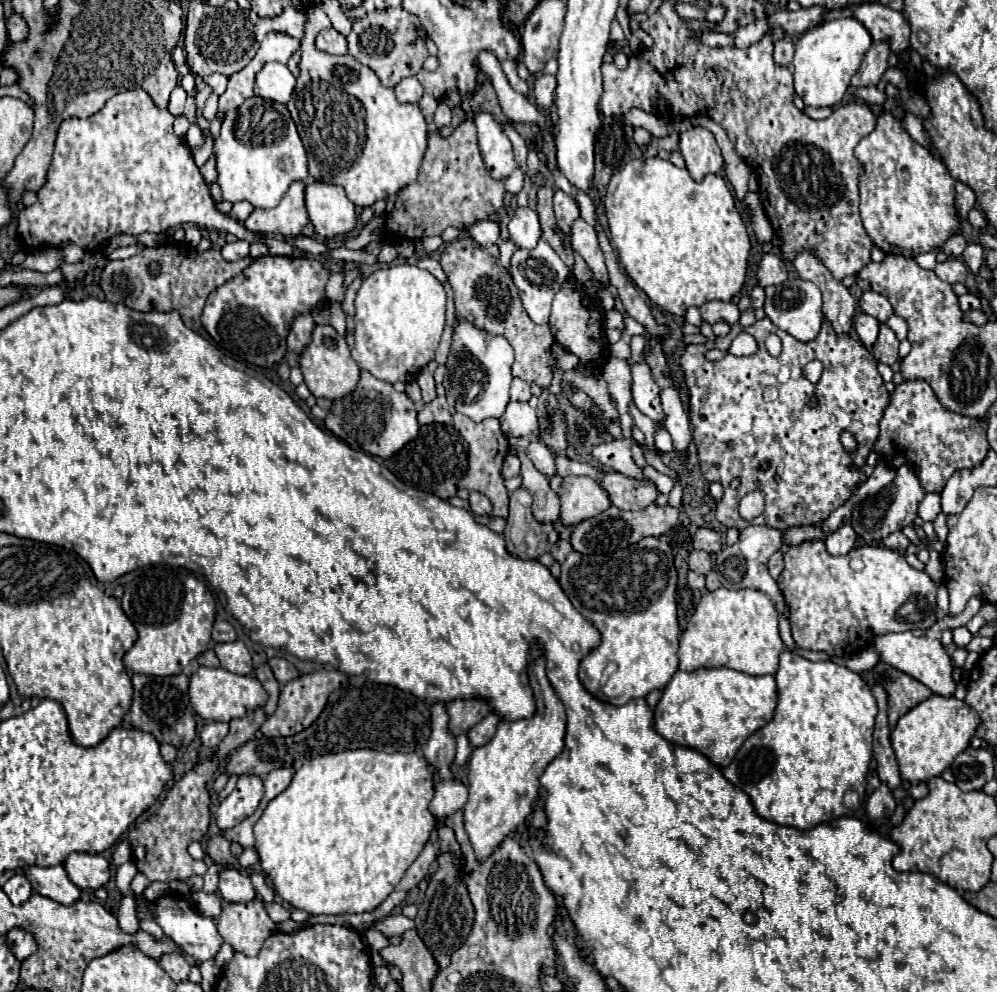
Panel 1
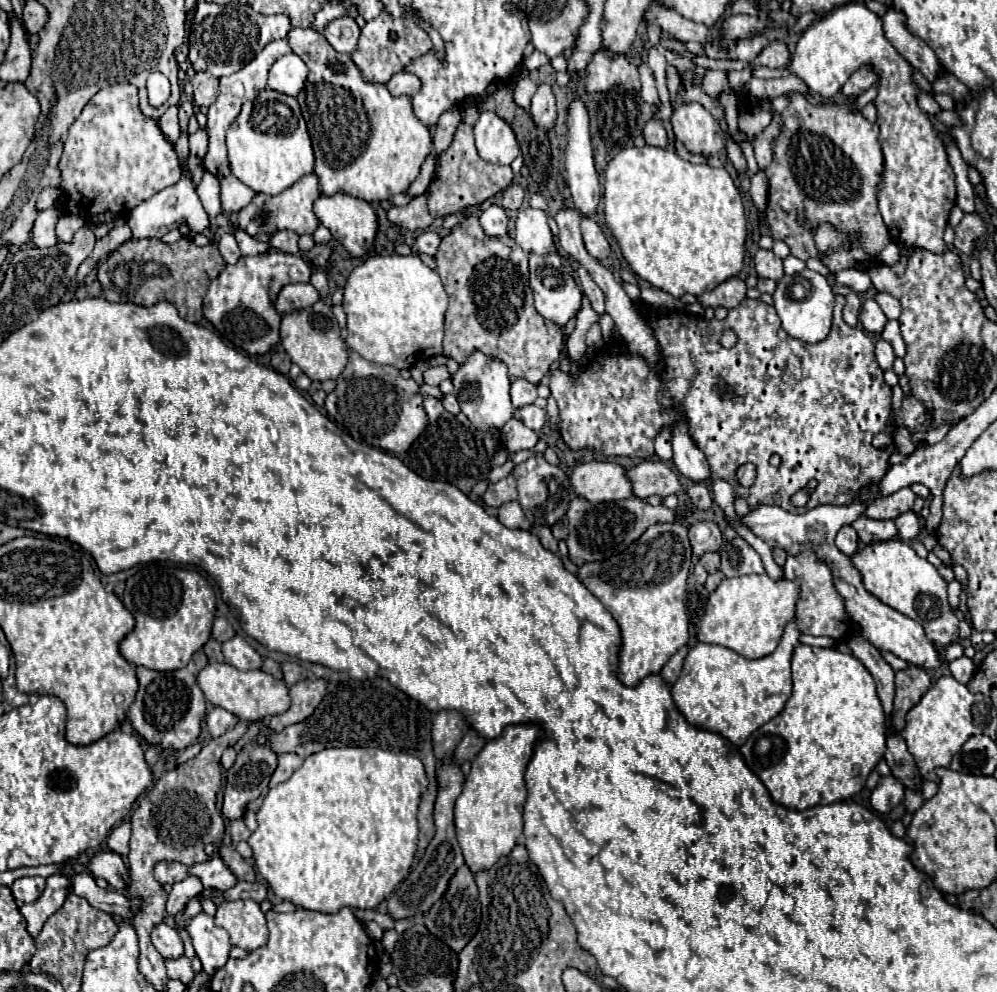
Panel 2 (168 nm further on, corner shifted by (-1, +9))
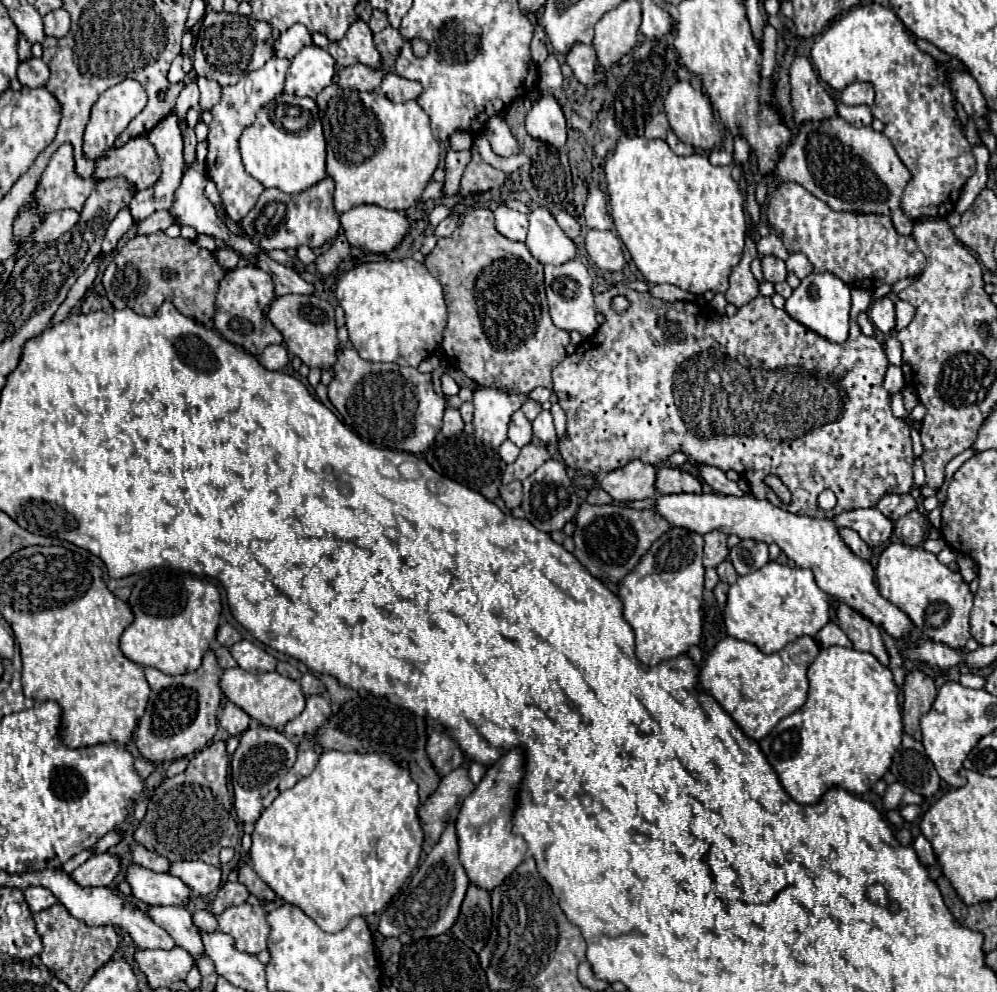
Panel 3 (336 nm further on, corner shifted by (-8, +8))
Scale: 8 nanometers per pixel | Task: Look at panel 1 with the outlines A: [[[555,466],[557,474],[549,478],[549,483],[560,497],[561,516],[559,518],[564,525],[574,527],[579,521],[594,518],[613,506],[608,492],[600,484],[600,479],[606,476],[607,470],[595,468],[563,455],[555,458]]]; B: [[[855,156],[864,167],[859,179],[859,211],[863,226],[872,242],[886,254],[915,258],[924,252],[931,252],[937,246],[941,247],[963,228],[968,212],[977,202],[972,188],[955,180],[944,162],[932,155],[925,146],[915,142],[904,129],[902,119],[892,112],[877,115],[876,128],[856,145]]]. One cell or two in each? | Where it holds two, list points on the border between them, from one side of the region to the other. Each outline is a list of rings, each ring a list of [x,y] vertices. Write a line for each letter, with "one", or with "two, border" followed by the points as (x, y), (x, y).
A: two, border (557, 474), (562, 476), (572, 474), (589, 475), (599, 481)
B: two, border (957, 181), (954, 185), (954, 204), (962, 223)

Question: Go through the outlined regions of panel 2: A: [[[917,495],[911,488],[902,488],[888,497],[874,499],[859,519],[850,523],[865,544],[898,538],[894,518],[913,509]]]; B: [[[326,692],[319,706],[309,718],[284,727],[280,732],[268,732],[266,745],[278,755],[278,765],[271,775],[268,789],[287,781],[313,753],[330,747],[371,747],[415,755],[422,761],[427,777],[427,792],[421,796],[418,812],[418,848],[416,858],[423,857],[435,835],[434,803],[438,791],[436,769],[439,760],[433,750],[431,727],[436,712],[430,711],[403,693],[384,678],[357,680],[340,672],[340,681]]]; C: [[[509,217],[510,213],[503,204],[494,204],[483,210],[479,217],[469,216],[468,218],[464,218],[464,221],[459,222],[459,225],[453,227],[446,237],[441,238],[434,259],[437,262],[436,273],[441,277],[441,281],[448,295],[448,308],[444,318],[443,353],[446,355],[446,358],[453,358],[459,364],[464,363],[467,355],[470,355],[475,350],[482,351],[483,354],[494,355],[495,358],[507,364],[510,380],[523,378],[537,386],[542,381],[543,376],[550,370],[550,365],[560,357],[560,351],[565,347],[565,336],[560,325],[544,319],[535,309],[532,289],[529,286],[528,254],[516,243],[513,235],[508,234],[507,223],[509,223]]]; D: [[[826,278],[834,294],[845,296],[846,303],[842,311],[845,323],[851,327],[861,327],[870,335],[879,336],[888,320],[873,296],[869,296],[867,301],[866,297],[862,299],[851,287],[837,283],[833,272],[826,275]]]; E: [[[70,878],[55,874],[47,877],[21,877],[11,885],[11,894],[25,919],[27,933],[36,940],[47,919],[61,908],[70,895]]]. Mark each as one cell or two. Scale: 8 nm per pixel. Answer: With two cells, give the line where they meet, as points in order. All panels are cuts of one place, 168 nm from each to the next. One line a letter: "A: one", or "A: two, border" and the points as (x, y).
A: two, border (863, 514), (869, 518), (892, 519)
B: two, border (278, 756), (284, 752), (292, 751), (303, 760)
C: two, border (478, 217), (480, 227), (489, 236), (507, 234)
D: two, border (863, 299), (857, 314), (859, 326)
E: two, border (46, 879), (42, 892), (34, 901), (23, 902), (19, 905)

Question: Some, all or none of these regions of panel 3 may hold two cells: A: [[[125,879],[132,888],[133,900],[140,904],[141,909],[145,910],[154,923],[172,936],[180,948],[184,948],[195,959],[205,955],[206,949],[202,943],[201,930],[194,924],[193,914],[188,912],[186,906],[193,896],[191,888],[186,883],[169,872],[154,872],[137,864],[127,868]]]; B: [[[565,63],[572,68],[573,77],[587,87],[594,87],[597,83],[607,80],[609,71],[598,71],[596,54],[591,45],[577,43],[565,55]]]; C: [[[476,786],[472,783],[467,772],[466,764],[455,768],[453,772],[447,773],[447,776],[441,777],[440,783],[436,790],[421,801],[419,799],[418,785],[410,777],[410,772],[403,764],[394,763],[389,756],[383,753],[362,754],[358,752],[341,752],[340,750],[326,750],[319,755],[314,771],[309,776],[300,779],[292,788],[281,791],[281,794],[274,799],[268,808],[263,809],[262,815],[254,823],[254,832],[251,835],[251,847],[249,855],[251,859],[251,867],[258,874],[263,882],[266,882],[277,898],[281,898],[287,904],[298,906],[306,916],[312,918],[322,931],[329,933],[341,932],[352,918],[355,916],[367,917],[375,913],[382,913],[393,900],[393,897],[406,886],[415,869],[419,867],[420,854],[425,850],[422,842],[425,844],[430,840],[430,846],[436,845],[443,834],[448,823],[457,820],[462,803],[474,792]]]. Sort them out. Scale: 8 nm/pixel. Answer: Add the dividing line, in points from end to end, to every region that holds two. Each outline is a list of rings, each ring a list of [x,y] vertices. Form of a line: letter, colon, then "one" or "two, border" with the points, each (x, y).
A: two, border (140, 905), (163, 905), (185, 905)
B: one
C: two, border (421, 801), (416, 813), (424, 840)

